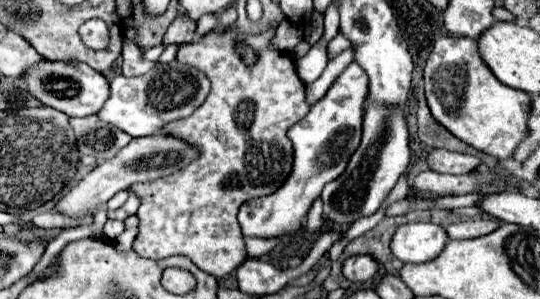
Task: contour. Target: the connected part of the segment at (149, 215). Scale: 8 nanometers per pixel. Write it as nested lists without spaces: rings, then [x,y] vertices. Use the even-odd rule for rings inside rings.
[[[229,28],[225,32],[209,32],[191,44],[179,46],[177,60],[203,70],[211,78],[211,94],[207,96],[203,106],[195,110],[195,114],[175,120],[163,126],[163,130],[185,142],[191,142],[193,146],[199,146],[201,158],[167,178],[159,178],[147,184],[135,184],[131,188],[141,198],[137,212],[139,236],[133,242],[133,248],[143,258],[159,260],[173,254],[185,254],[201,270],[215,278],[229,276],[247,258],[237,212],[249,198],[269,196],[279,190],[279,186],[283,186],[283,182],[289,178],[293,168],[293,146],[287,138],[287,130],[309,112],[309,104],[305,100],[305,84],[297,76],[295,60],[291,52],[271,48],[273,34],[275,28],[269,28],[261,34],[239,34],[235,28]],[[239,42],[255,50],[257,62],[253,66],[247,66],[237,54],[235,46]]]

